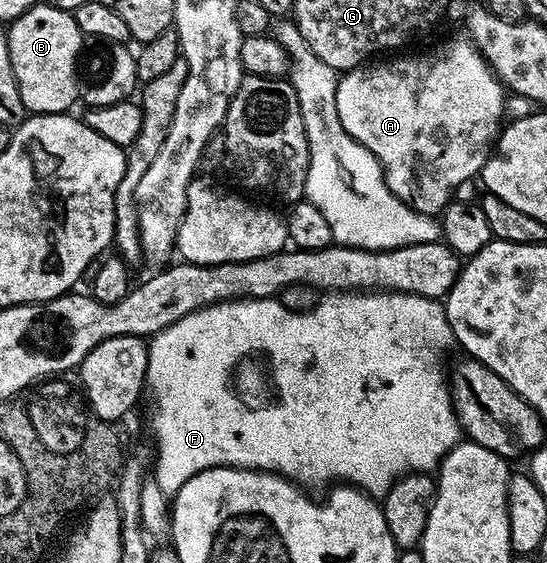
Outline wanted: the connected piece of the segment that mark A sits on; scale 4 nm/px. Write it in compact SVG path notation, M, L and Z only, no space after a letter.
M467 38L448 40L441 48L436 48L433 52L426 53L425 56L400 56L397 60L384 60L381 64L376 63L365 63L363 66L354 68L351 72L345 72L339 77L338 90L336 91L338 118L342 118L342 126L346 130L346 134L350 134L359 144L366 146L366 150L370 150L370 154L374 154L374 158L384 170L384 185L401 202L413 208L415 212L420 212L423 216L439 217L453 199L459 183L472 180L488 160L488 154L498 135L498 129L505 119L506 89L501 84L500 79L493 74L492 67L482 58L480 51Z

